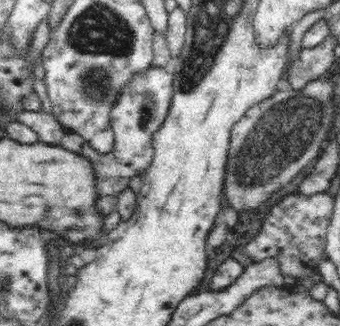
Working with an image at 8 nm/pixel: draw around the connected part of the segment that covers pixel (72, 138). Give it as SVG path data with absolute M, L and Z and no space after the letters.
M150 66L148 70L129 79L128 86L121 91L117 102L110 108L110 126L115 138L110 153L96 152L79 134L66 132L62 137L62 148L86 157L93 165L97 178L97 209L101 210L103 216L108 217L116 210L118 196L129 189L131 178L146 176L154 156L154 132L162 126L170 110L174 94L173 78L174 75L166 72L164 66Z

